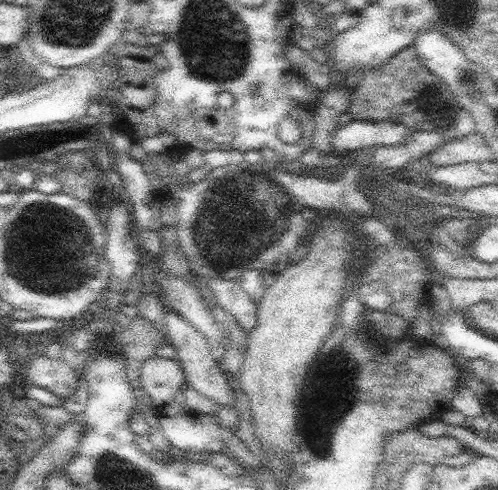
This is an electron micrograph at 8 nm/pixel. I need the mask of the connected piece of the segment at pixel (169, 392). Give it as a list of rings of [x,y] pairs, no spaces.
[[[158,355],[148,357],[140,371],[139,395],[149,396],[151,404],[158,408],[168,404],[188,385],[182,368],[178,358],[164,358]]]

